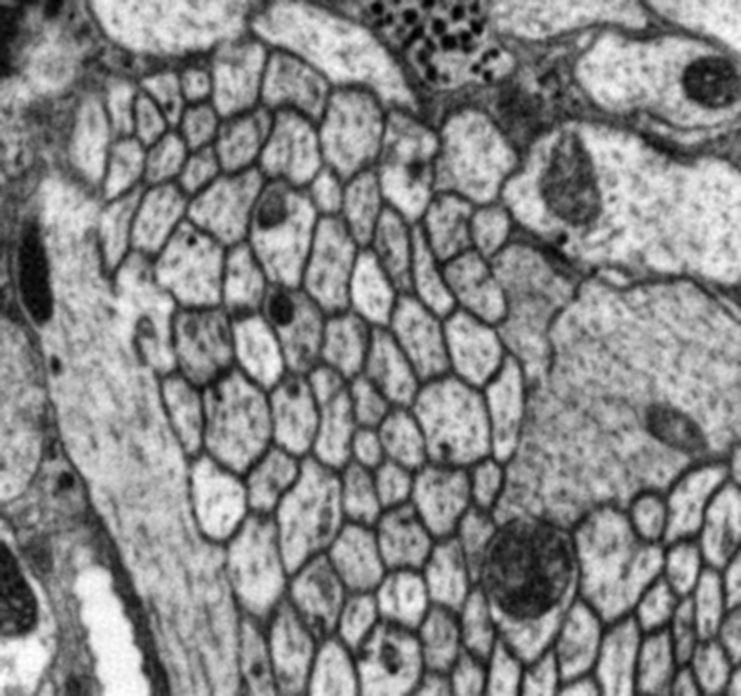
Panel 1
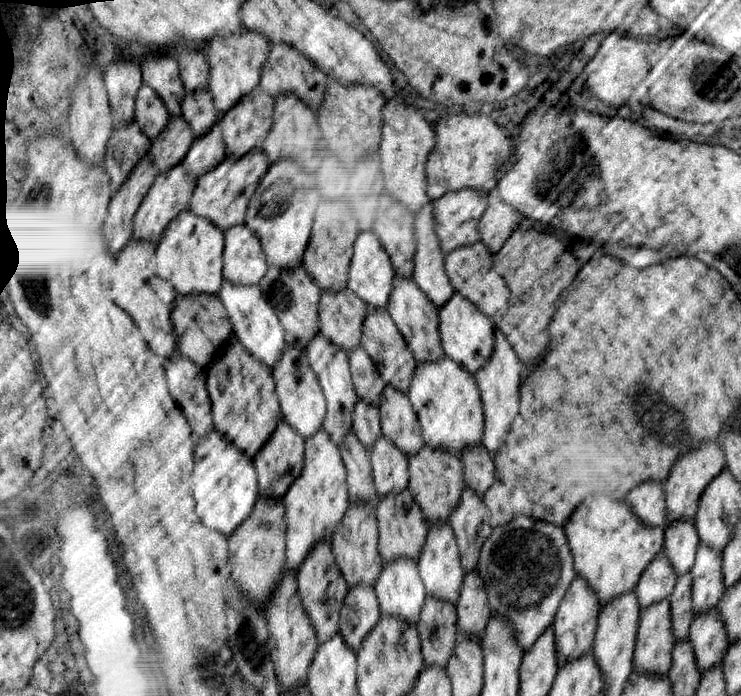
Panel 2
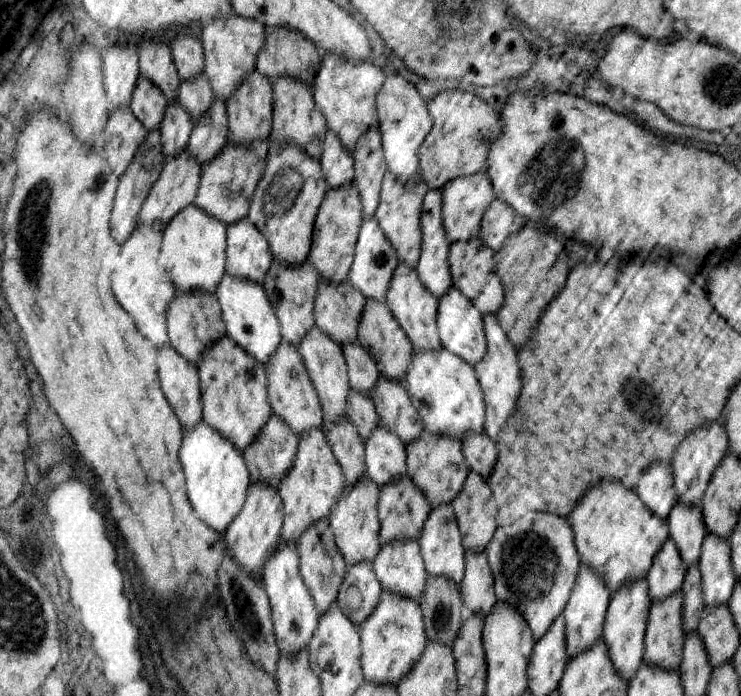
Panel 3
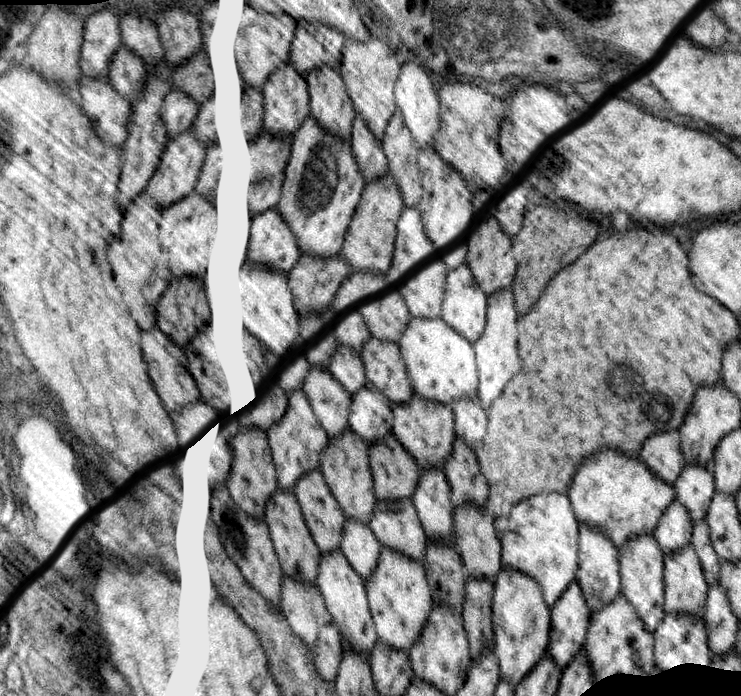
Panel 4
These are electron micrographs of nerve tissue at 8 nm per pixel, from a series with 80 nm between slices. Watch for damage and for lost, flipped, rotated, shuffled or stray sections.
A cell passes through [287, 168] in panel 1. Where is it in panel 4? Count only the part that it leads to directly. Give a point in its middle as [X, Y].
[331, 103]

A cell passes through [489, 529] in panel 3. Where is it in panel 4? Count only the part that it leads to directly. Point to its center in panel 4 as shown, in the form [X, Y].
[467, 484]

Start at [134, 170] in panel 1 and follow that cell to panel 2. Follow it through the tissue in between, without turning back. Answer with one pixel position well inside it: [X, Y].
[127, 146]

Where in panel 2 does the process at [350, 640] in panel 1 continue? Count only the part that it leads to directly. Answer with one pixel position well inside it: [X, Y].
[361, 613]

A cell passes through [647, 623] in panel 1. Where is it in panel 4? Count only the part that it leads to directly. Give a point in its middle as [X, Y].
[673, 533]

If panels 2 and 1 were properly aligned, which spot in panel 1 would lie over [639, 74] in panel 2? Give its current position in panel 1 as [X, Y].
[641, 73]

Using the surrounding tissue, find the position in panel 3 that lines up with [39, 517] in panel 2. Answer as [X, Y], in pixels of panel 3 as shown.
[39, 523]

